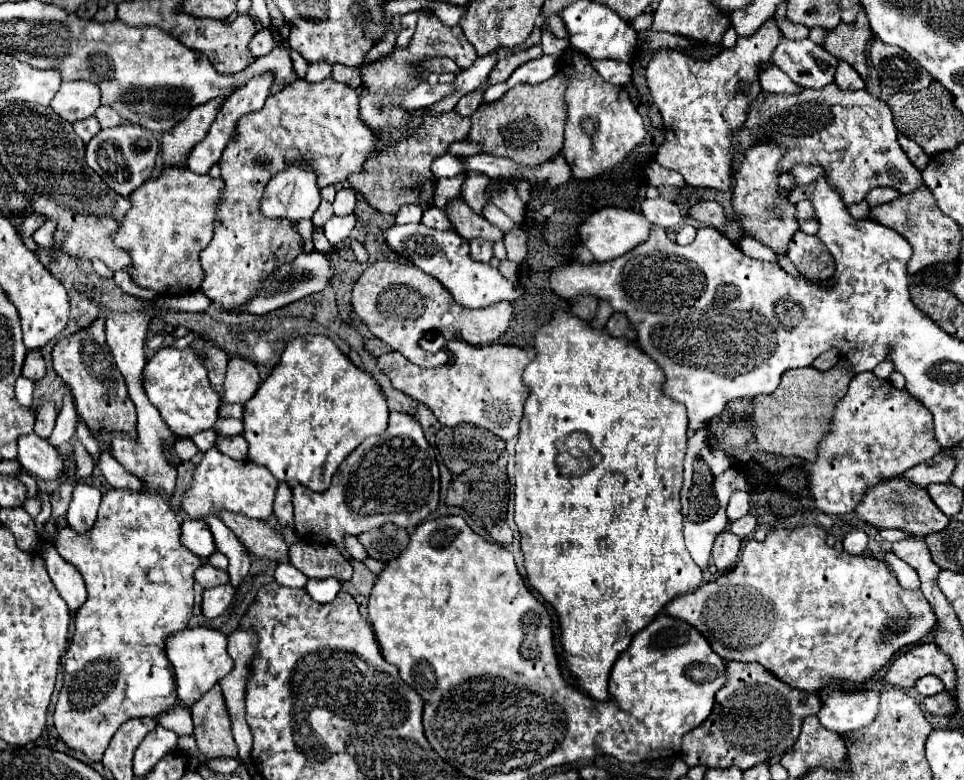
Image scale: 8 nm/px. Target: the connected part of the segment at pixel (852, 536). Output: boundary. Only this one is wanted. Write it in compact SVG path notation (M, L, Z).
M852 530L844 538L844 550L852 556L864 556L868 548L868 536L862 530Z

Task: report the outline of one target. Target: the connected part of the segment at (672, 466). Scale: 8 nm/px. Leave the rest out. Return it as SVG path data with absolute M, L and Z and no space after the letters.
M554 310L550 320L540 326L534 336L536 358L526 366L522 380L530 390L530 396L524 404L524 416L520 422L520 434L516 444L516 504L514 504L514 522L520 532L520 548L524 552L528 582L540 596L554 606L560 616L562 628L562 646L566 652L566 666L578 678L578 684L584 692L588 692L596 700L608 700L608 676L610 668L620 656L622 650L628 648L632 636L646 628L662 608L674 600L676 596L694 592L702 584L702 570L690 558L684 538L682 538L682 512L680 512L680 490L682 490L682 470L686 456L686 428L688 416L686 408L668 396L662 396L662 368L638 348L632 340L618 340L614 336L606 336L604 328L590 328L590 324L582 324L582 320L574 320L570 310Z

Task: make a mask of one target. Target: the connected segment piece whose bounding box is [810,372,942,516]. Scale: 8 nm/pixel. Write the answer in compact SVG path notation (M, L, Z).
M860 372L852 378L848 394L838 402L832 430L822 440L818 460L812 466L810 488L816 506L824 514L836 516L854 512L868 488L904 474L908 468L934 458L940 450L930 410L906 390L894 388L890 380L878 380L872 372Z

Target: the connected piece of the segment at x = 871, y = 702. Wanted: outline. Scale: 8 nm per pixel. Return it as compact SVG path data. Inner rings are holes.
M830 688L822 700L818 720L824 728L844 736L872 722L878 714L878 704L880 692L876 690Z

